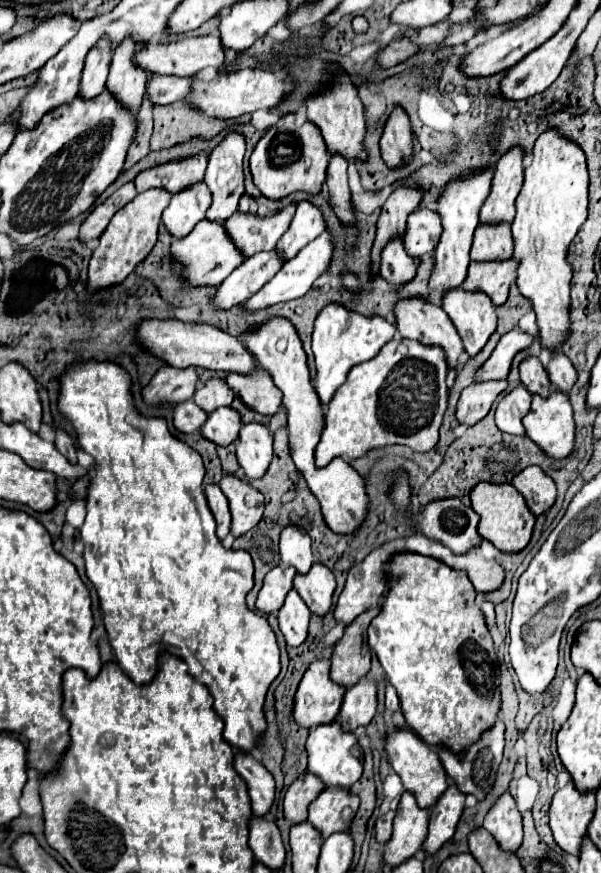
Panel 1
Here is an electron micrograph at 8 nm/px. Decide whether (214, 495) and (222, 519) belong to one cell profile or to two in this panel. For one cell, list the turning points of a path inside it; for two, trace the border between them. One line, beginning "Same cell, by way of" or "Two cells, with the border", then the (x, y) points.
Same cell, by way of (221, 504)

